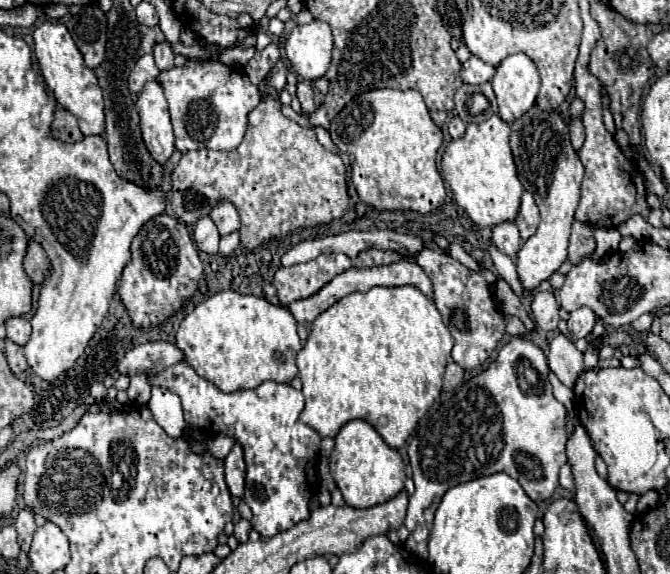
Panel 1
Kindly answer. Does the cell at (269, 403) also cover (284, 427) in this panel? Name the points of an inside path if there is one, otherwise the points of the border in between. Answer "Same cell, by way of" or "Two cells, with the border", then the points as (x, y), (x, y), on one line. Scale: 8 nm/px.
Same cell, by way of (268, 422)

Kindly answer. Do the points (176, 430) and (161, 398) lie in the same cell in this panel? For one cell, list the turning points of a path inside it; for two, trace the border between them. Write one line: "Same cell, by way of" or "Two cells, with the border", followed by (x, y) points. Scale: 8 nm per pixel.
Same cell, by way of (174, 414)

